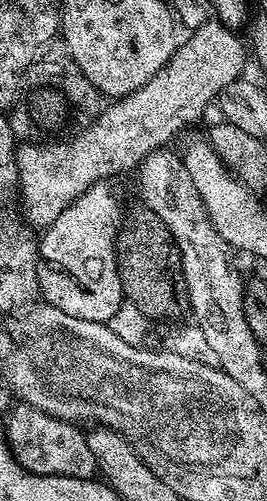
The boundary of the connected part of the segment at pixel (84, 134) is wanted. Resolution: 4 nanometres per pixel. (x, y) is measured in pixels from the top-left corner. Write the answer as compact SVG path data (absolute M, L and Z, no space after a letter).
M209 19L204 22L204 24L199 25L198 28L191 30L187 34L188 38L181 40L176 46L176 51L174 55L170 57L167 64L160 68L158 75L154 75L150 79L150 83L146 83L142 87L135 89L130 95L126 97L121 97L119 99L113 100L111 103L108 103L108 106L101 111L100 114L95 114L94 120L83 126L75 135L69 136L72 137L69 141L60 141L64 139L52 139L49 145L24 145L21 144L16 151L16 175L18 178L18 197L19 200L24 200L24 217L29 221L27 224L40 225L39 227L47 227L50 223L54 223L54 219L58 219L58 215L62 215L62 211L66 211L66 207L70 207L70 203L74 203L74 199L78 199L78 195L82 195L87 189L96 184L97 181L101 179L110 179L114 173L122 173L126 169L135 170L142 159L155 149L163 149L169 144L168 140L171 139L175 133L180 132L182 129L186 128L187 125L192 125L200 116L204 113L204 108L208 104L215 102L217 98L220 97L223 89L230 83L243 78L246 71L244 71L244 64L247 63L248 59L250 61L250 49L246 44L245 38L239 37L237 30L235 28L223 25L220 21L215 19Z

